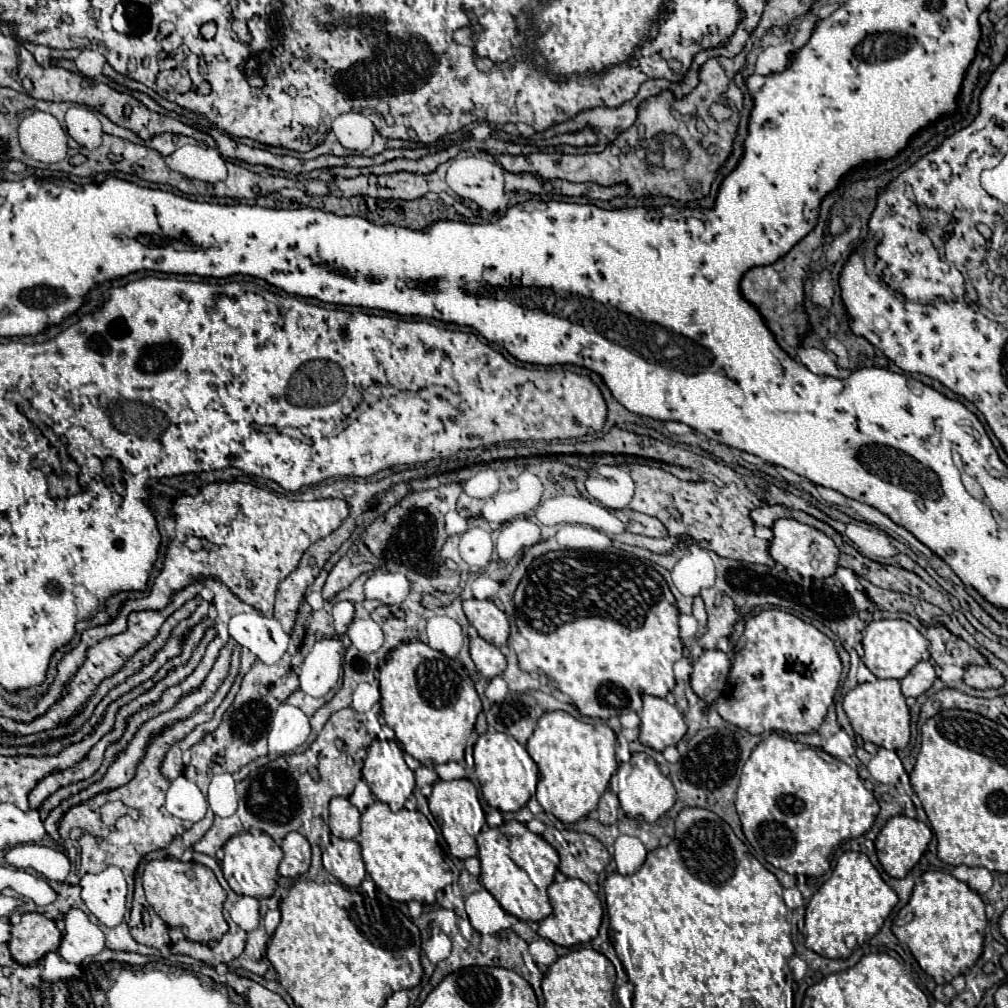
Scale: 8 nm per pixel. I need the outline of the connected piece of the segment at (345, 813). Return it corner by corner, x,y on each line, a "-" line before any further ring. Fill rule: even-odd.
335,797
329,805
329,827
335,837
355,839
359,835
359,811
349,803
349,799

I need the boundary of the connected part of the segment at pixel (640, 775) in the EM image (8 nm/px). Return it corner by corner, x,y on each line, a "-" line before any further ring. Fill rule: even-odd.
633,753
629,763
621,763
617,769
617,797
625,815
641,821
657,821
675,803
675,789
669,777
665,777
655,759
647,753

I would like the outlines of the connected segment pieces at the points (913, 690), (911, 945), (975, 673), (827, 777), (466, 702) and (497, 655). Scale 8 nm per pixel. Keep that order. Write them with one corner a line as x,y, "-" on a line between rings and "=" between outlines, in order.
921,661
907,673
905,679
901,679
901,693
905,697
919,697
935,683
935,679
937,675
933,665
929,661
=
927,871
921,875
919,885
915,885
911,901
897,913
891,929
899,942
911,951
921,969
931,975
935,983
943,985
963,975
981,957
985,927
985,903
979,893
949,873
=
969,665
965,669
963,681
969,687
975,687
975,689
999,689
1003,685
1001,673
995,667
991,667
991,665
985,665
985,667
=
771,733
767,739
763,739
747,759
741,773
735,805
743,833
755,849
755,855
791,875
805,877
821,877
829,869
829,855
833,847
841,841
867,833
879,813
877,799
871,791
865,789
863,779
853,767
819,747
803,745
801,741
781,733
=
421,641
403,643
395,647
387,661
381,667
381,715
397,735
397,741
401,743
401,749
417,759
421,765
439,765
449,761
463,761
463,751
467,743
467,735
475,727
475,719
481,711
481,699
475,691
475,685
471,677
467,675
461,661
445,657
443,653
437,653
429,645
=
479,635
469,637
469,653
471,653
471,659
473,659
477,671
485,679
501,675
505,671
507,661
505,661
503,653
493,643
485,641
483,637
479,637

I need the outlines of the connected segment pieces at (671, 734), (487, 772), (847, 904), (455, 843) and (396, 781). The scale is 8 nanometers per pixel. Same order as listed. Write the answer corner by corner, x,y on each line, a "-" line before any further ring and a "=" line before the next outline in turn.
643,695
639,741
655,751
663,751
669,745
677,745
687,733
683,713
675,707
677,701
672,704
665,699
666,697
=
489,729
479,735
474,745
473,759
475,773
481,783
481,793
485,801
499,811
517,811
527,805
529,797
536,792
539,775
535,761
529,757
527,749
519,745
513,737
=
847,851
839,857
831,877
807,905
805,947
827,959
847,959
855,947
877,935
895,905
897,893
881,879
869,857
857,851
=
469,779
457,781
437,781
433,783
433,793
429,797
429,809
437,821
441,821
441,833
449,845
451,855
457,859
467,859
477,855
477,833
485,827
485,815
477,797
477,789
=
379,739
367,749
363,781
379,801
391,807
391,811
399,811
415,787
415,775
407,767
399,745
395,741
381,743

